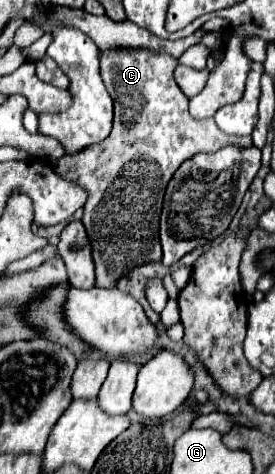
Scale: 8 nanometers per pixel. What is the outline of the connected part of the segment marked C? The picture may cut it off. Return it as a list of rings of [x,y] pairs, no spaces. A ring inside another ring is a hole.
[[[111,48],[101,56],[101,78],[115,102],[115,122],[109,138],[79,154],[53,162],[53,170],[77,182],[89,194],[83,224],[93,246],[97,286],[113,288],[129,270],[161,260],[159,214],[167,182],[187,158],[197,152],[217,152],[223,146],[251,146],[249,136],[223,134],[213,120],[195,120],[187,112],[187,96],[179,90],[173,72],[177,60],[145,48]],[[147,160],[157,170],[127,170],[133,162]]]

